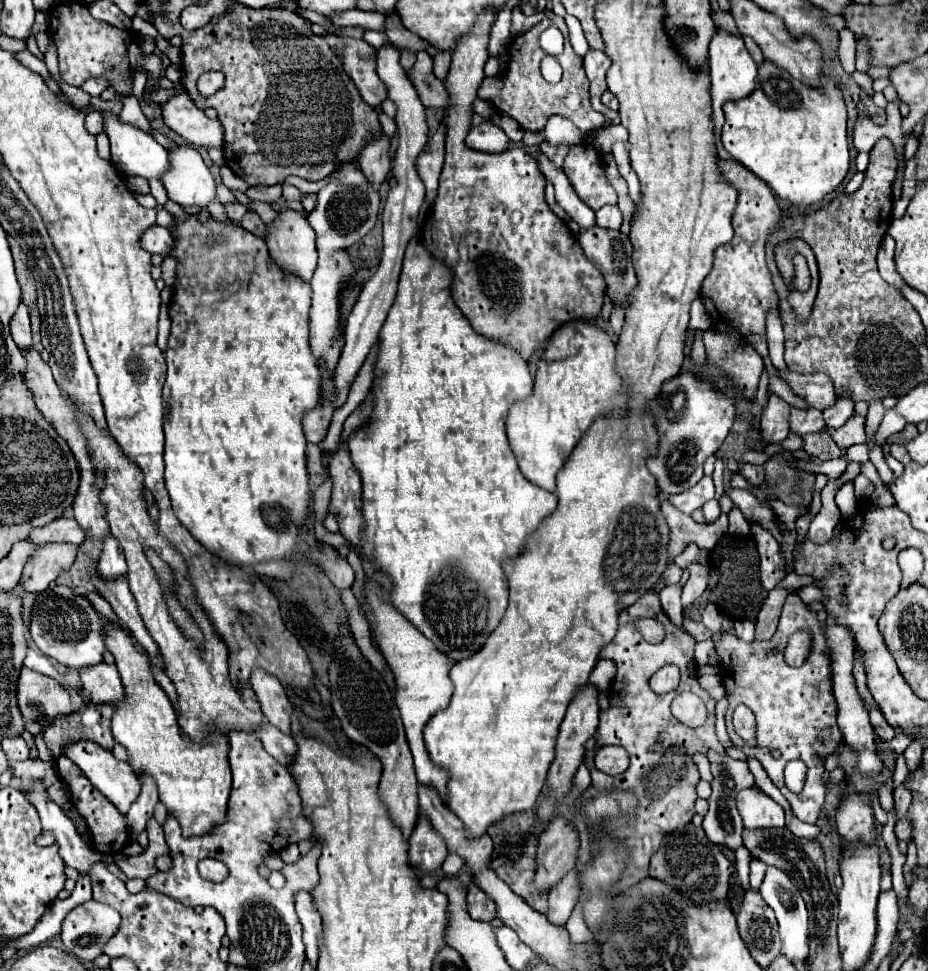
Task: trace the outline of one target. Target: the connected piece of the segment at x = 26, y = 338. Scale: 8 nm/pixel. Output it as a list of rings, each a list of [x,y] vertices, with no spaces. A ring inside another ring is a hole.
[[[21,303],[19,309],[15,311],[15,315],[11,317],[9,329],[11,329],[13,341],[15,341],[21,349],[27,349],[27,347],[33,345],[33,341],[31,341],[31,325],[29,325],[29,313],[27,313],[27,307],[25,307],[23,303]]]

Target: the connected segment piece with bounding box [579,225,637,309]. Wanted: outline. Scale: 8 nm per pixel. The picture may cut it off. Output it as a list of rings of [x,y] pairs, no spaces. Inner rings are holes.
[[[593,225],[593,229],[583,229],[579,233],[579,245],[581,245],[585,257],[603,273],[607,289],[609,289],[609,297],[615,303],[619,303],[623,309],[627,309],[629,293],[637,285],[633,265],[631,265],[631,241],[629,241],[629,237],[623,235],[621,231],[603,229],[599,225]]]

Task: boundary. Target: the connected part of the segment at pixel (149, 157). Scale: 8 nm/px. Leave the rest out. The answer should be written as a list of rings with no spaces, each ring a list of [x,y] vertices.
[[[105,111],[103,113],[103,133],[107,133],[111,141],[111,163],[115,167],[121,167],[127,175],[139,175],[145,179],[159,179],[159,173],[163,173],[169,167],[167,149],[161,147],[149,133],[141,131],[135,125],[123,123],[119,115]]]

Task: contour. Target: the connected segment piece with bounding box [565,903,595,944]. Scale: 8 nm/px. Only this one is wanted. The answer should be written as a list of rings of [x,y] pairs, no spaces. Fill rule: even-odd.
[[[580,903],[576,904],[569,920],[565,925],[569,933],[571,942],[573,944],[595,942],[595,937],[586,926],[582,916],[574,916],[574,915],[582,915],[582,907]]]

